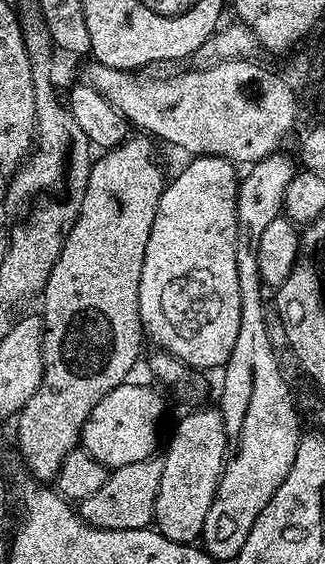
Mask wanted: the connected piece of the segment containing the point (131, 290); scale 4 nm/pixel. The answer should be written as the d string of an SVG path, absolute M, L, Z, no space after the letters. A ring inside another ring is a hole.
M130 135L114 148L107 148L101 154L103 157L99 161L97 158L91 164L88 187L84 191L84 199L78 217L74 220L74 226L70 228L70 232L66 234L66 241L62 244L60 255L52 267L48 283L42 288L40 294L40 302L42 301L42 310L40 310L42 319L42 382L38 390L32 395L32 399L28 399L26 406L16 414L16 422L18 421L18 453L22 456L23 463L26 464L27 470L25 472L31 478L42 483L49 482L49 477L50 480L57 478L64 459L79 444L82 428L92 411L92 407L96 407L96 403L100 403L100 399L104 399L104 395L108 395L108 391L124 384L129 378L126 376L133 371L134 364L137 363L138 356L142 353L144 334L142 332L142 320L140 319L138 288L140 287L140 275L144 271L144 251L148 247L148 235L152 231L152 223L156 219L156 211L158 210L158 200L164 188L164 177L162 181L162 169L158 166L157 159L154 158L153 144L155 145L155 142L149 136Z

